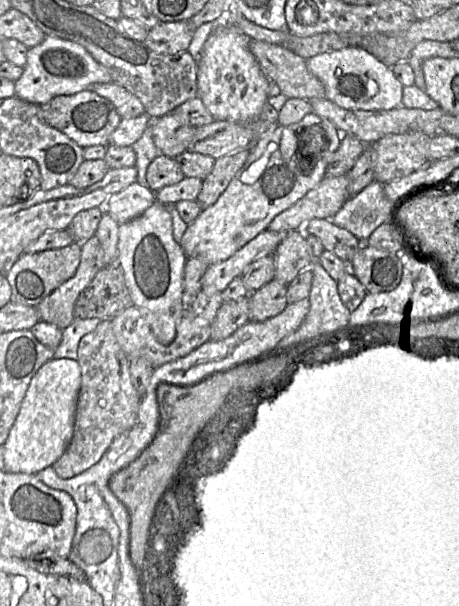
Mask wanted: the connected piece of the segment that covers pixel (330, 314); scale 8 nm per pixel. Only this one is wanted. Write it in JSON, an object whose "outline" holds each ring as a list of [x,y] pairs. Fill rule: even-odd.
{"outline":[[[313,260],[309,268],[313,274],[308,296],[309,311],[301,325],[282,338],[275,347],[283,347],[348,325],[351,312],[339,297],[337,281],[324,270],[318,260]]]}

